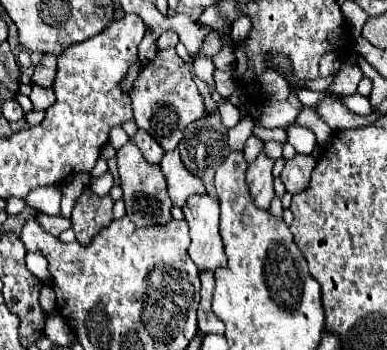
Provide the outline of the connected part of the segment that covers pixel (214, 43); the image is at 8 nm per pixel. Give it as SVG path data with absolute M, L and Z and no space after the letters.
M213 31L213 33L205 39L205 43L201 45L199 53L203 53L203 55L215 55L215 53L219 51L219 47L221 47L221 35Z

